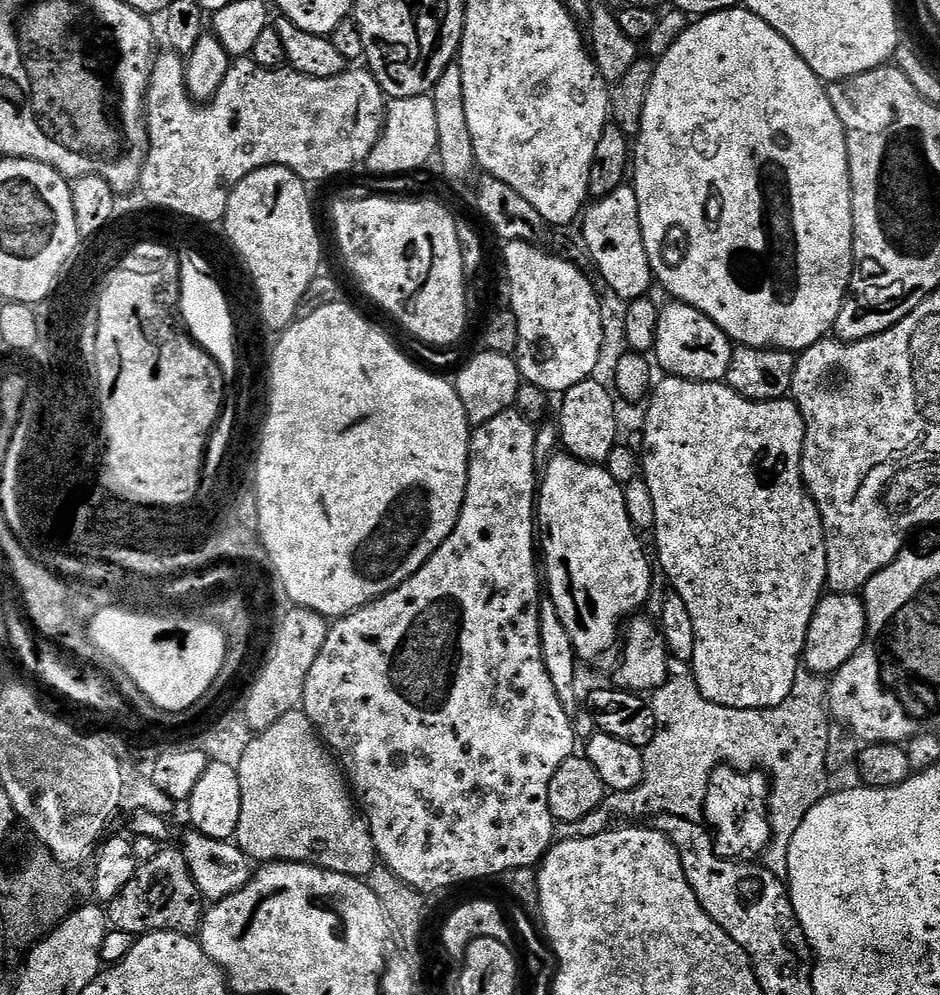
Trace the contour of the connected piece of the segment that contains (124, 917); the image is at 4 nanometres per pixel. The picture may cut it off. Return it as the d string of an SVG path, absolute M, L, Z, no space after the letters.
M176 847L164 848L157 856L150 857L145 864L143 861L137 867L134 878L130 878L130 882L126 882L124 889L107 905L106 911L111 927L115 931L117 928L120 932L136 932L135 934L149 932L183 932L188 934L193 931L198 918L203 917L206 908L202 903L198 886L194 882L194 874L190 872L188 860L184 857L183 851Z

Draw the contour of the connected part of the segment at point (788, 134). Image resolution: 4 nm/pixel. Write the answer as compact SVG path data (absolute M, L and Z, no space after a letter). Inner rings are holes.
M743 6L701 16L687 28L676 41L655 61L646 106L642 110L640 134L634 140L634 163L630 168L631 183L638 194L638 218L642 226L642 242L650 258L652 275L681 304L694 306L706 314L722 329L729 340L750 348L783 348L785 352L799 354L814 346L833 331L838 314L850 292L854 257L854 210L852 209L852 179L846 134L838 114L828 97L825 81L762 18ZM668 224L684 224L692 236L692 253L684 260L684 268L671 272L660 260L660 240Z

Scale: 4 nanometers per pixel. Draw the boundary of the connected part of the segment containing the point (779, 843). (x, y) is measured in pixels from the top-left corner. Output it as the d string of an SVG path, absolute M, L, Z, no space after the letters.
M801 670L796 673L796 681L794 686L790 690L790 694L781 704L774 706L773 708L727 708L721 704L712 704L705 696L703 696L698 690L696 685L696 679L691 674L684 674L684 676L676 676L676 674L669 675L668 680L661 688L656 689L651 693L650 705L653 708L653 712L656 715L657 729L654 734L654 738L649 742L648 746L643 749L644 754L644 777L642 782L634 790L629 792L612 792L605 795L604 803L599 808L595 808L590 814L586 814L586 818L581 820L575 820L569 824L561 823L558 828L559 835L564 838L575 838L581 836L582 838L590 838L596 836L600 832L607 832L613 827L614 821L612 819L615 816L629 816L629 821L640 822L643 816L649 816L649 818L655 818L658 816L672 816L678 818L686 818L687 821L694 821L699 823L704 814L704 799L706 798L706 790L708 789L708 783L712 777L712 771L721 766L727 766L729 768L735 768L742 772L750 772L753 770L759 770L765 773L770 781L770 795L768 798L768 822L772 826L772 839L770 841L771 851L780 852L780 854L787 853L790 842L794 838L794 830L798 830L798 826L802 826L802 818L806 818L806 814L810 814L810 810L814 810L814 806L817 804L823 796L827 796L830 791L830 785L828 785L828 779L830 779L830 773L826 766L827 756L827 734L830 727L830 713L828 710L828 686L829 681L823 676L816 675L815 672L809 672L807 670Z

